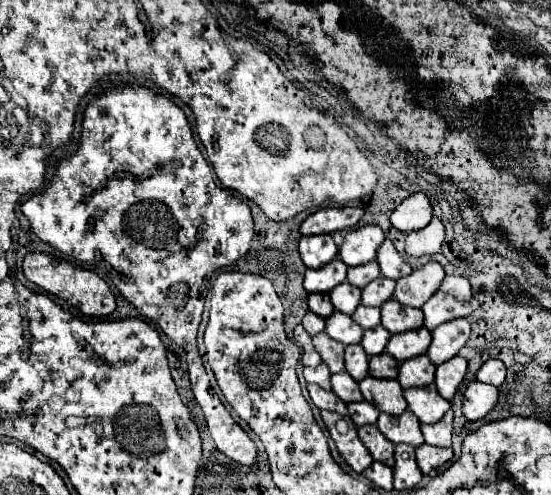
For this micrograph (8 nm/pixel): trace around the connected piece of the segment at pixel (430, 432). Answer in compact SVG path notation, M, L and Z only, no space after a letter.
M447 411L445 417L433 425L421 425L423 437L427 445L435 447L451 447L453 437L453 411Z

